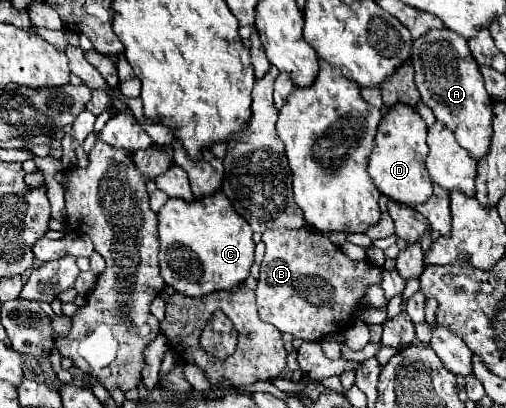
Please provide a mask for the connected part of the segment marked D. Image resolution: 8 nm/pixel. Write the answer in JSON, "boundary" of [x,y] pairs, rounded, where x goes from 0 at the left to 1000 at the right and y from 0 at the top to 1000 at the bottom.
{"boundary":[[[777,260],[773,270],[757,275],[741,333],[741,358],[733,368],[725,402],[725,422],[753,475],[808,505],[836,500],[848,490],[856,471],[856,446],[840,407],[844,382],[840,343],[844,343],[844,309],[840,294],[824,279],[824,270],[812,270],[812,260]]]}

